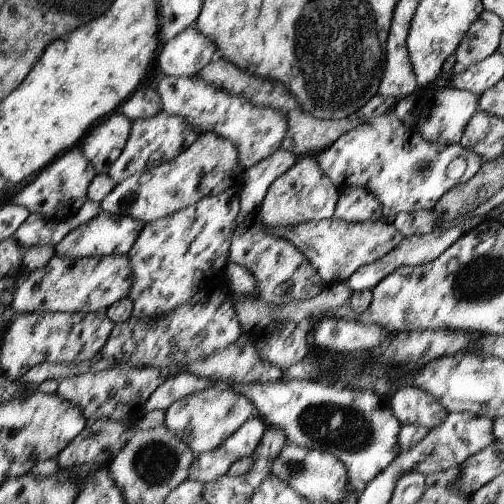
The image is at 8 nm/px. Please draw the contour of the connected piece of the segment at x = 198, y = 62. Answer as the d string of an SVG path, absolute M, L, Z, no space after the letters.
M194 26L168 40L158 58L160 70L167 76L194 76L217 56L216 42Z

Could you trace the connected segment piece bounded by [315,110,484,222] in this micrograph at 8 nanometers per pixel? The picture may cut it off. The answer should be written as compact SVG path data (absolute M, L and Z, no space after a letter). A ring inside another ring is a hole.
M388 111L381 116L374 116L371 120L366 120L352 131L344 132L335 144L332 144L328 151L322 152L315 160L322 172L336 182L336 186L341 192L343 189L360 186L366 190L372 190L383 206L383 218L393 222L397 215L404 212L416 212L433 210L438 200L452 187L459 183L466 183L482 168L483 160L478 154L470 152L460 144L432 144L424 140L424 136L416 128L405 127L399 122L398 116L394 112ZM456 158L466 160L466 169L459 179L448 178L448 166Z

